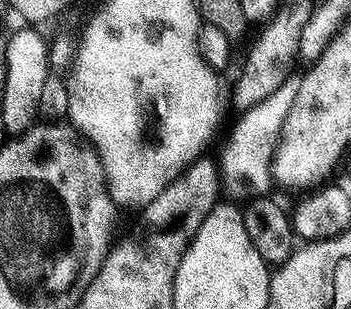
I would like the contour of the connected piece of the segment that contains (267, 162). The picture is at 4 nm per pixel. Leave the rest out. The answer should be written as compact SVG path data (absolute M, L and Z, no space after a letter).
M287 83L278 88L264 103L256 103L256 107L245 110L242 119L235 125L234 134L230 137L230 146L226 149L226 162L220 165L224 178L224 189L231 193L233 200L246 203L251 199L262 199L267 196L266 184L272 181L272 166L279 148L279 138L282 135L282 125L286 122L288 111L298 94L293 84Z

